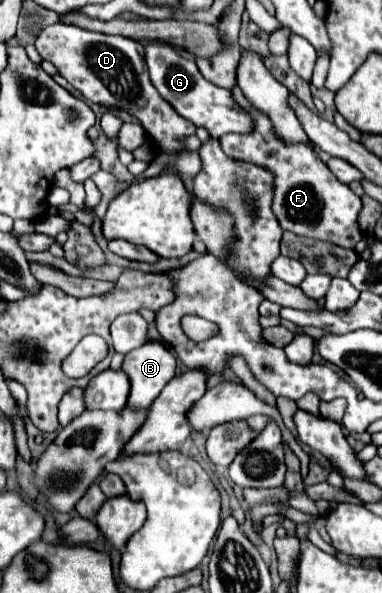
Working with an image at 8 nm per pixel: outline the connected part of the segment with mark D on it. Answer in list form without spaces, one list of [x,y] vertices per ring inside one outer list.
[[[57,22],[53,26],[47,26],[37,36],[35,48],[41,58],[49,60],[59,70],[59,74],[69,84],[73,84],[87,100],[101,106],[127,110],[129,114],[139,118],[157,150],[181,152],[183,146],[179,144],[179,138],[195,134],[195,124],[179,116],[175,108],[171,108],[171,104],[167,104],[167,100],[163,100],[157,88],[151,84],[147,76],[143,46],[137,40]]]

